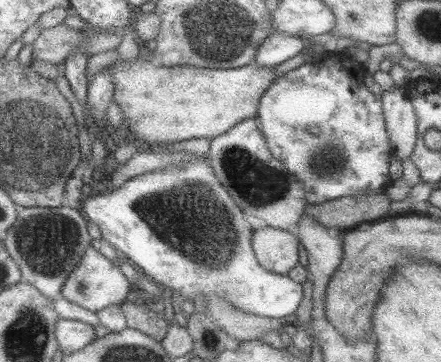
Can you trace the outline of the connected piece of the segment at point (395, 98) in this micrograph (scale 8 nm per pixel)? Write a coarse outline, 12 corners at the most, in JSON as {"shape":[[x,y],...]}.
{"shape":[[404,87],[381,96],[392,154],[411,157],[417,115]]}

